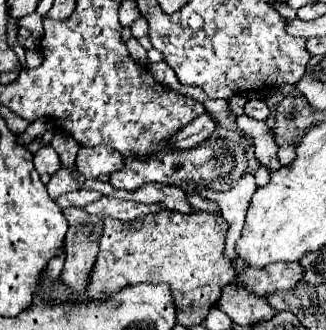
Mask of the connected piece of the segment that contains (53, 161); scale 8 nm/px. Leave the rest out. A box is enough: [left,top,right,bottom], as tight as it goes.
[34,146,60,174]

